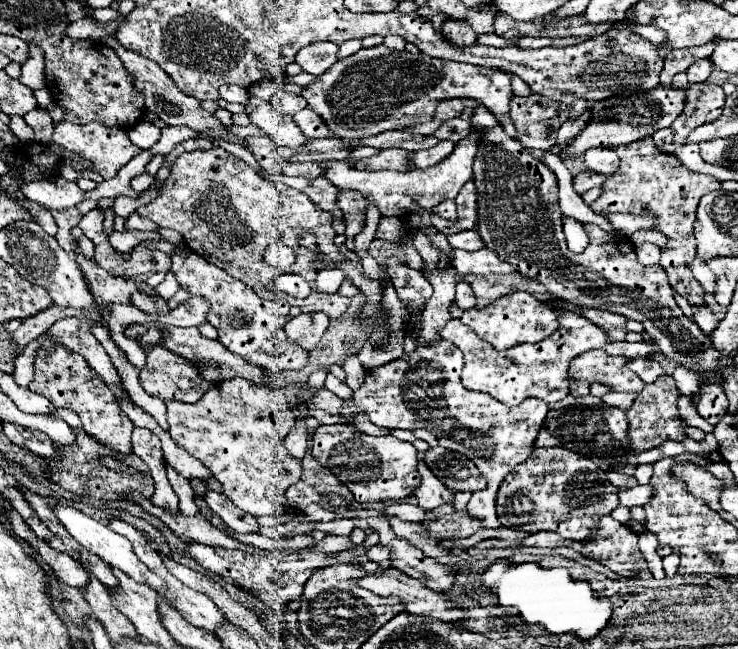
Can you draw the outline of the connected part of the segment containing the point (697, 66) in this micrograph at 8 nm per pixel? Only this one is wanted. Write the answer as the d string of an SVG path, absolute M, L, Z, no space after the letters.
M697 60L687 70L689 82L703 82L703 80L709 78L709 74L711 74L711 60Z

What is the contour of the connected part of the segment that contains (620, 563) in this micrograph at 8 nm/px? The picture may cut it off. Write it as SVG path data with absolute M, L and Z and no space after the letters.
M610 515L601 517L599 525L598 537L593 536L589 544L581 544L579 540L569 540L567 544L579 554L603 562L619 576L649 576L638 547L638 534Z

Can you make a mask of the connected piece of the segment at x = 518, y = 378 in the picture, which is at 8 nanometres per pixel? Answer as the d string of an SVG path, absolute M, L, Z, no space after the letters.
M557 302L549 306L553 308L553 312L557 312L557 320L561 320L557 332L553 332L553 336L547 336L537 344L517 344L505 352L499 352L481 340L471 328L459 322L457 318L451 318L439 334L441 338L457 344L465 356L465 368L461 372L463 386L469 390L487 392L509 406L515 406L529 396L545 400L549 404L563 400L569 394L569 364L581 352L603 350L609 356L627 356L627 358L649 358L657 354L657 346L649 338L641 342L627 340L611 342L603 328L591 324L591 320L581 316L577 310L565 310Z

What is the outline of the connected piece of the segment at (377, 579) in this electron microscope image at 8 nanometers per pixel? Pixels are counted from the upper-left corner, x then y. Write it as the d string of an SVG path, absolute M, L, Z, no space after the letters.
M385 568L377 574L365 574L363 578L355 580L357 586L371 590L377 596L397 596L405 600L405 610L411 614L425 614L425 612L443 612L443 620L451 622L457 618L467 618L457 610L453 602L443 598L443 594L433 592L423 586L421 580L415 580L397 568Z

